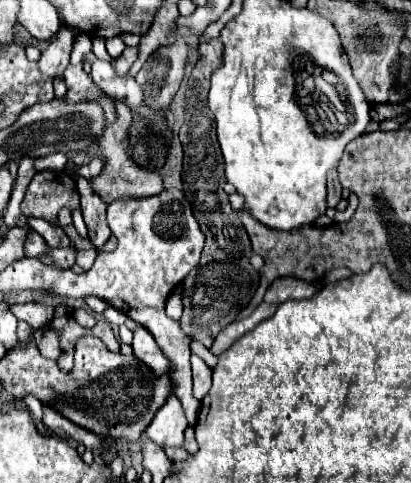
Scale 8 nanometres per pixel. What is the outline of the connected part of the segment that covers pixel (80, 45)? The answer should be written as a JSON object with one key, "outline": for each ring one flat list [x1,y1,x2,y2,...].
{"outline":[[86,34,79,35,75,38,75,43,70,55,70,63,78,64,82,63,84,56,92,51,92,44,90,37]]}

